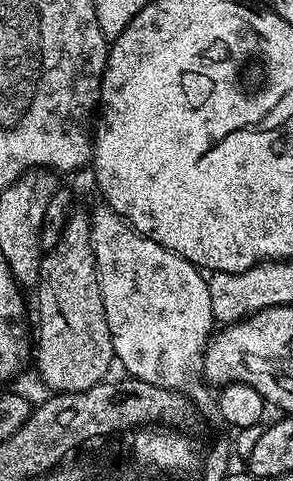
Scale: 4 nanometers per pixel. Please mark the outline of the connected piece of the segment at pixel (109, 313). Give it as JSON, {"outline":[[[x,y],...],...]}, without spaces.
{"outline":[[[99,205],[96,211],[90,212],[90,216],[97,281],[118,366],[120,363],[132,379],[167,387],[170,391],[182,392],[187,389],[183,387],[193,386],[215,323],[204,272],[187,259],[182,259],[177,253],[157,245],[157,241],[136,231],[126,219],[116,215],[106,205]]]}

